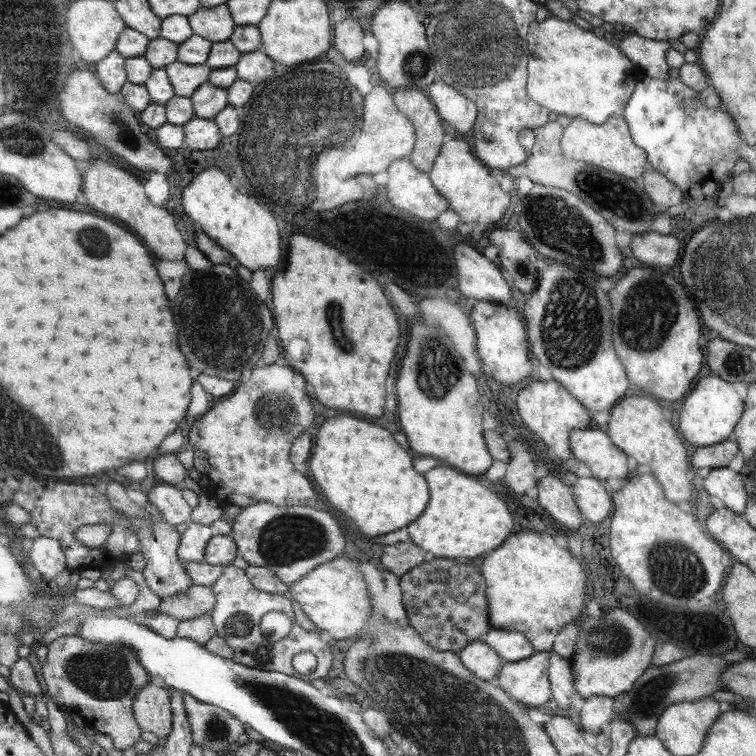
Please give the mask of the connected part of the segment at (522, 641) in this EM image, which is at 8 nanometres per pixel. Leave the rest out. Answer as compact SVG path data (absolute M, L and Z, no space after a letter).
M493 628L487 632L485 643L506 662L518 662L534 654L530 640L525 633L504 628Z

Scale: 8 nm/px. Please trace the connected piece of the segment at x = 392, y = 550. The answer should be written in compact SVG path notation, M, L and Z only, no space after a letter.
M410 541L384 545L381 550L381 563L399 578L424 561L424 550Z

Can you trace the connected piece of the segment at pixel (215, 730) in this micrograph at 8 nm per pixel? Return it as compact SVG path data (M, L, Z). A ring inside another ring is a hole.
M181 693L189 715L194 743L219 754L229 752L229 746L245 733L245 724L230 712L204 704L188 693Z

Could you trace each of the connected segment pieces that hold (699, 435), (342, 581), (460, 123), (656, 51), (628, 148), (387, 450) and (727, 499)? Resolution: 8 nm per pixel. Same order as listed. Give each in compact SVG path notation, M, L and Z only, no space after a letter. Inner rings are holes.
M706 376L694 385L694 392L680 402L684 408L676 414L678 429L690 444L698 447L721 443L730 438L741 421L744 413L744 402L738 398L732 383L718 376Z
M351 554L330 560L310 571L301 582L286 587L285 594L294 598L318 630L328 631L334 639L344 640L360 634L372 614L372 596L364 574L358 570L358 560Z
M436 80L428 88L433 103L437 106L437 111L452 128L456 128L462 135L469 135L477 122L477 105L474 101L458 92L452 86L446 86L442 80Z
M625 31L619 34L619 46L634 64L645 70L648 77L660 80L671 78L666 61L666 52L670 48L668 41L650 40Z
M622 115L612 116L609 122L599 125L583 118L574 118L567 126L562 135L562 149L565 150L566 157L587 162L634 180L641 179L646 171L651 169L649 153L634 144L630 124Z
M340 416L326 420L318 430L316 446L314 446L314 468L310 468L310 472L316 484L320 486L320 490L332 502L332 506L342 510L348 518L352 518L366 536L380 538L382 535L389 535L394 530L408 526L426 510L430 498L428 484L424 476L416 474L412 466L414 466L412 456L398 446L398 442L392 438L388 430L350 416Z
M728 467L711 469L703 481L704 490L724 502L732 512L744 514L748 504L748 494L740 474Z

